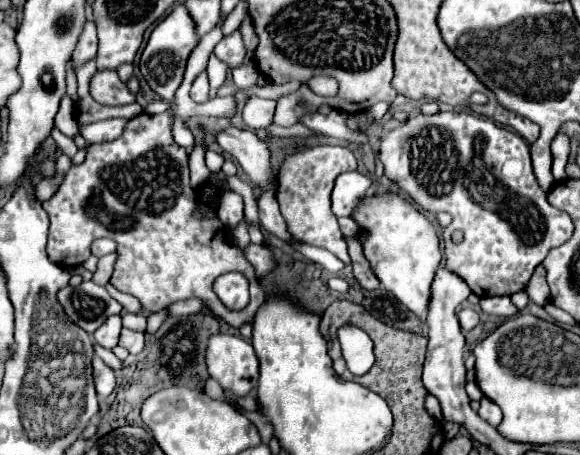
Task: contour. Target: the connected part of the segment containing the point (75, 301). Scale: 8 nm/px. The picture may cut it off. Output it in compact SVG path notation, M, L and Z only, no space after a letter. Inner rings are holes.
M92 281L80 287L64 287L58 291L58 301L64 305L66 315L90 335L110 317L122 311L122 305L108 295L108 291Z

